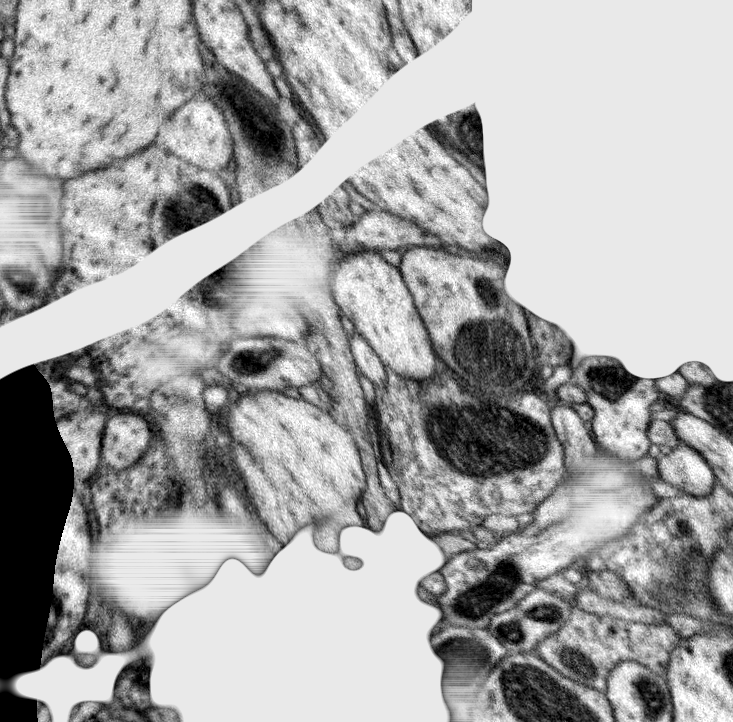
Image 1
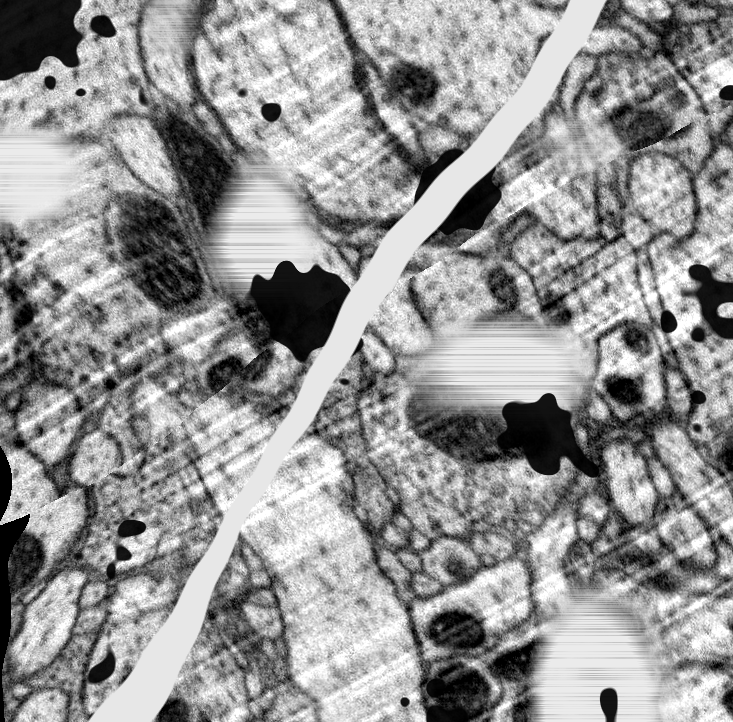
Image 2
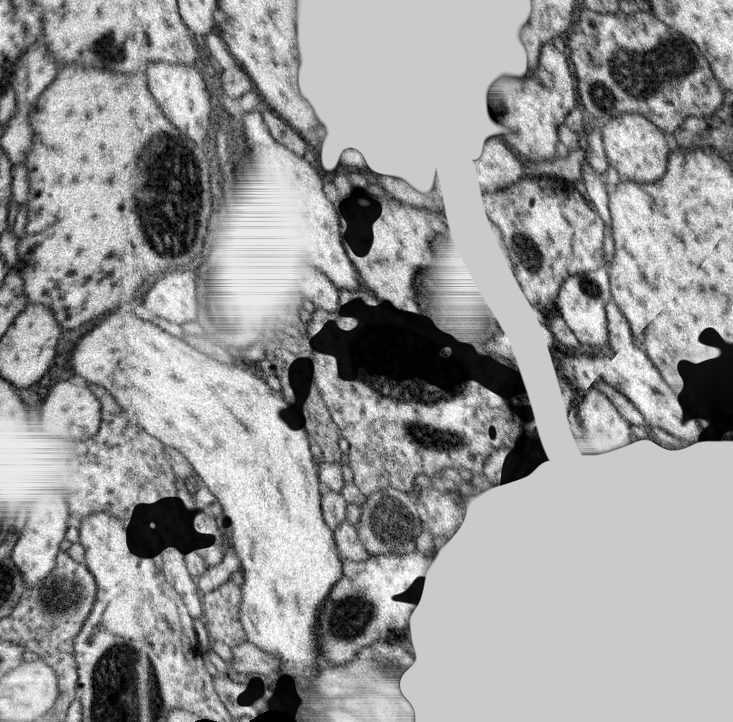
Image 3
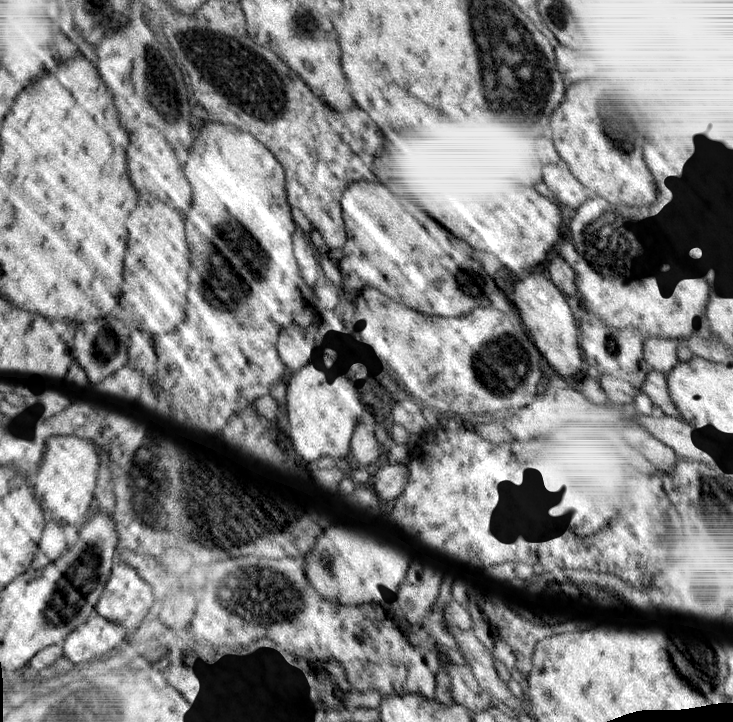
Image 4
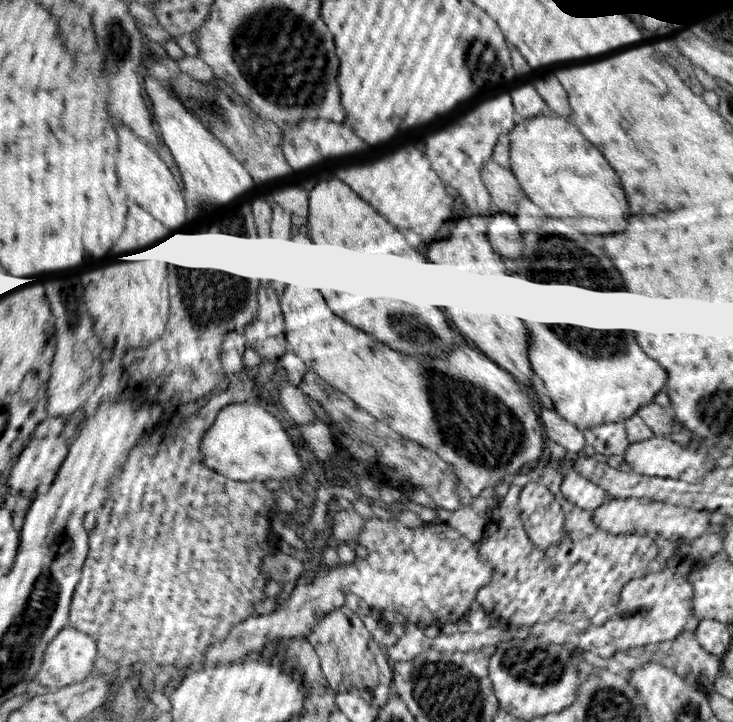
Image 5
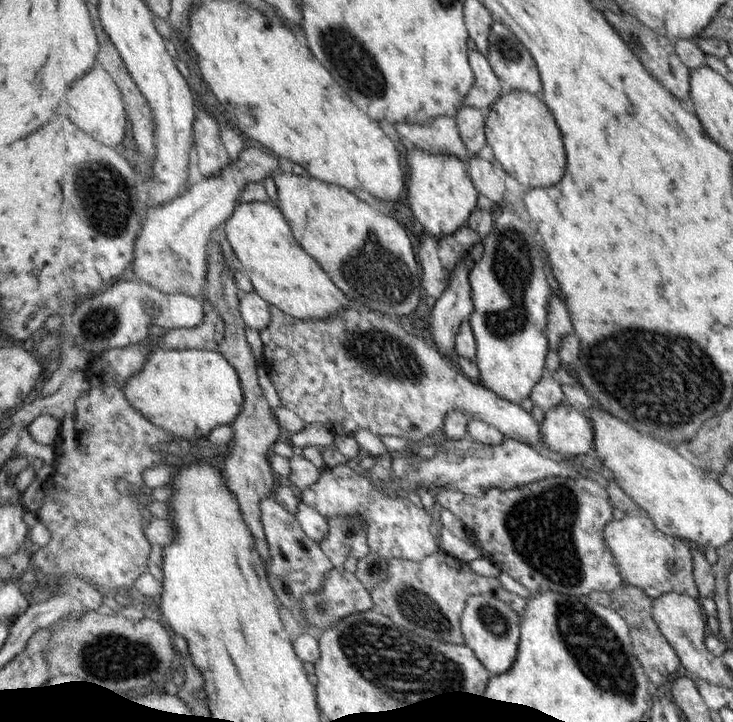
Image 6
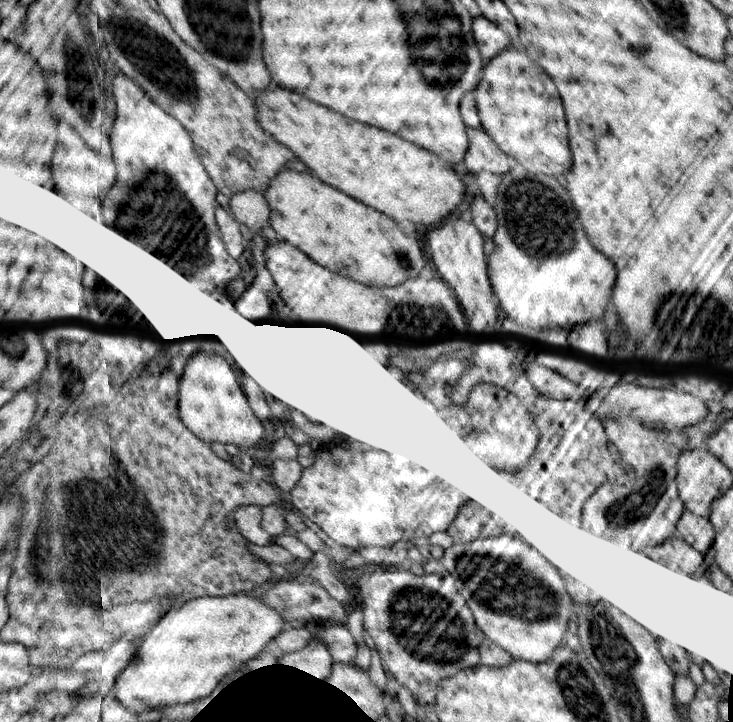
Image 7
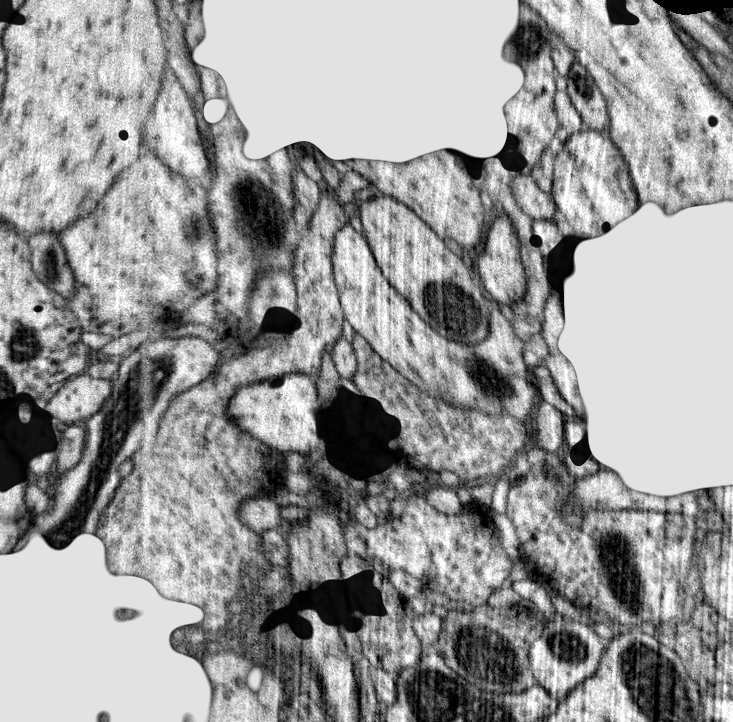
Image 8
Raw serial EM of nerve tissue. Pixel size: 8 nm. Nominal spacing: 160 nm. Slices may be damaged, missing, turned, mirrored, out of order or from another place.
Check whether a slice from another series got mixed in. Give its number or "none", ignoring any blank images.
none

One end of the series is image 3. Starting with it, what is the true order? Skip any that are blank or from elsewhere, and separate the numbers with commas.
3, 2, 1, 6, 8, 5, 7, 4

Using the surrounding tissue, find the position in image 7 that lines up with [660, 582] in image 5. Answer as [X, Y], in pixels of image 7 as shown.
[630, 487]

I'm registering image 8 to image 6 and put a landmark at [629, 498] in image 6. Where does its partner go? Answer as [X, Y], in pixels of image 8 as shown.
[702, 523]

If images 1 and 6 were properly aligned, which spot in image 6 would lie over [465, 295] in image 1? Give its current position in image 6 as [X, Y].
[347, 229]

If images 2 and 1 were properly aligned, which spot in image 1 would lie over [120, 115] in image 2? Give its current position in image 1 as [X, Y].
[177, 94]

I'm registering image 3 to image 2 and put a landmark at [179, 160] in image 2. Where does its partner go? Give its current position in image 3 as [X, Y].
[200, 109]

